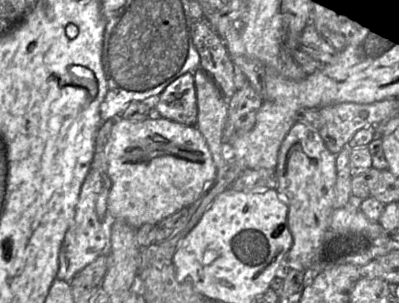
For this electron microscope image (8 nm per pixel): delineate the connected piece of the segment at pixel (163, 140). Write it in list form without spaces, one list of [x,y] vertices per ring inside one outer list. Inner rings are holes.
[[[120,116],[116,118],[111,137],[106,145],[107,173],[111,180],[109,211],[115,219],[122,219],[135,229],[140,228],[146,223],[157,224],[177,211],[192,206],[214,185],[217,176],[217,168],[206,140],[196,126],[186,126],[162,117],[148,118],[143,121],[130,121]]]

